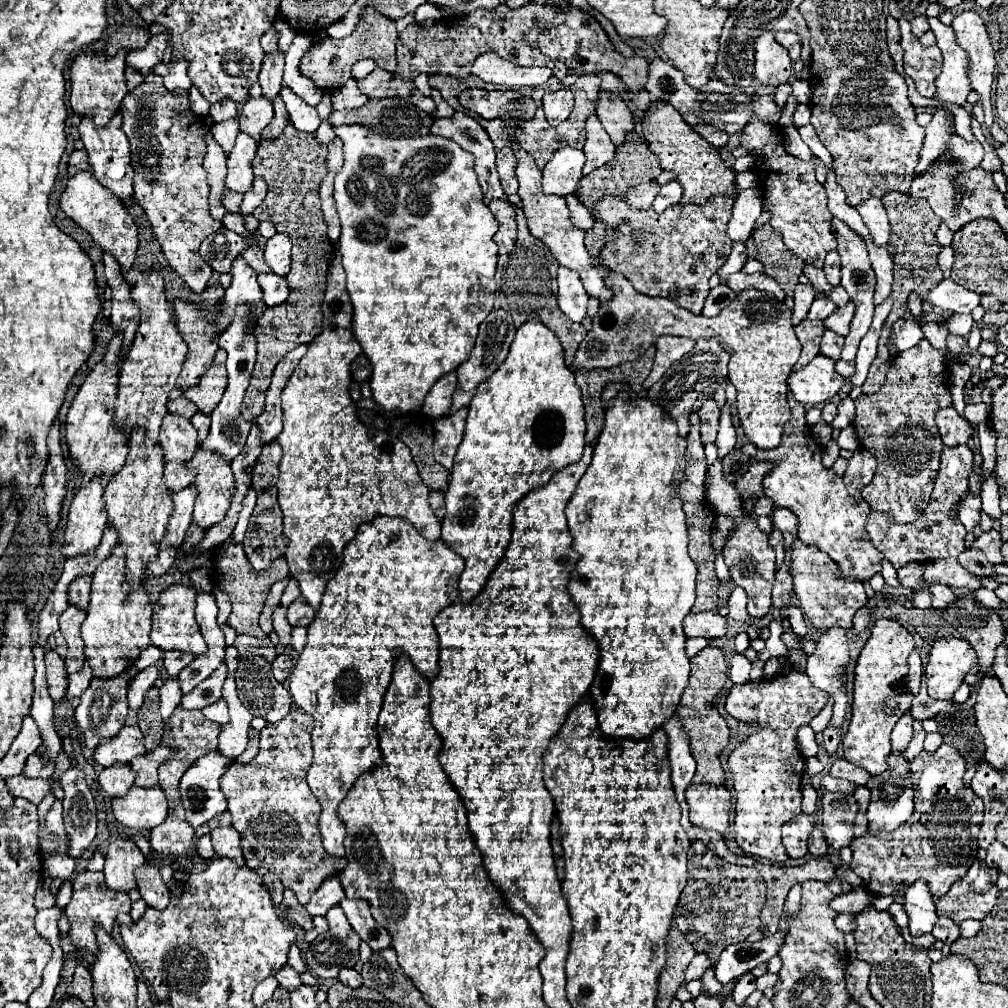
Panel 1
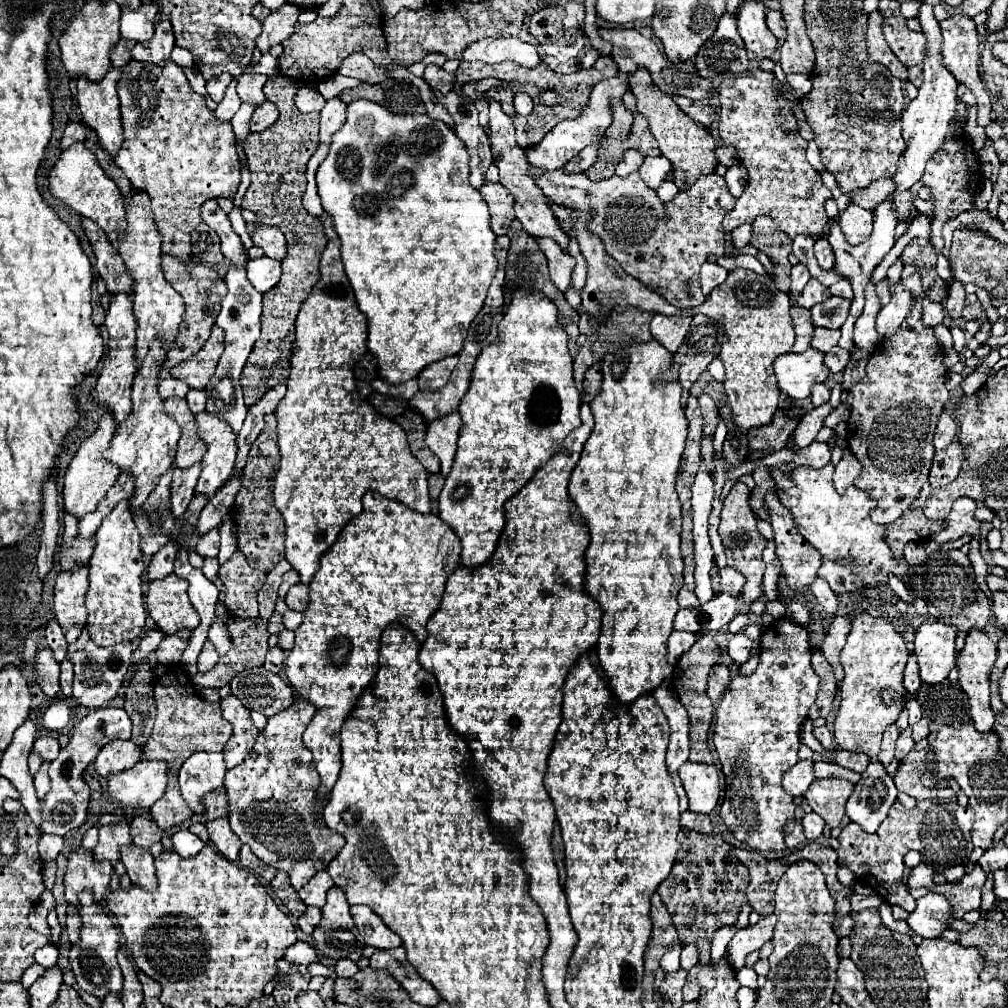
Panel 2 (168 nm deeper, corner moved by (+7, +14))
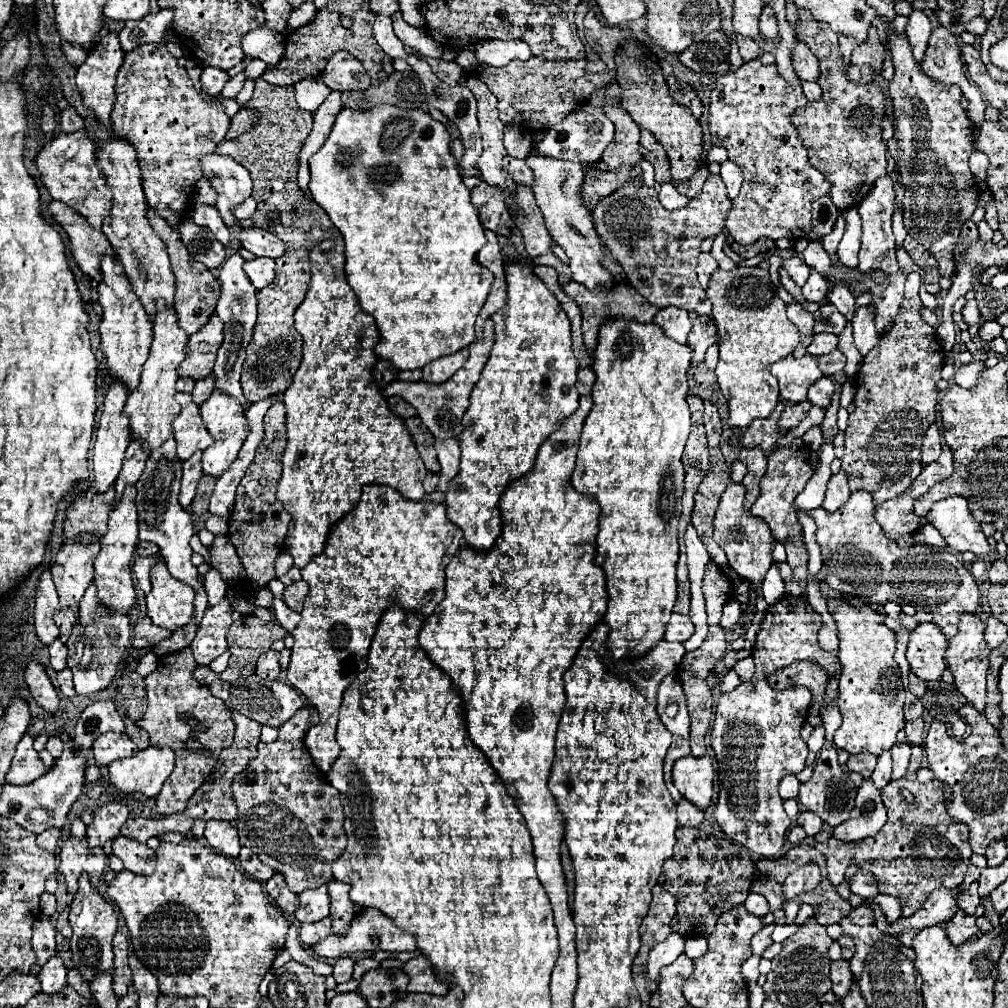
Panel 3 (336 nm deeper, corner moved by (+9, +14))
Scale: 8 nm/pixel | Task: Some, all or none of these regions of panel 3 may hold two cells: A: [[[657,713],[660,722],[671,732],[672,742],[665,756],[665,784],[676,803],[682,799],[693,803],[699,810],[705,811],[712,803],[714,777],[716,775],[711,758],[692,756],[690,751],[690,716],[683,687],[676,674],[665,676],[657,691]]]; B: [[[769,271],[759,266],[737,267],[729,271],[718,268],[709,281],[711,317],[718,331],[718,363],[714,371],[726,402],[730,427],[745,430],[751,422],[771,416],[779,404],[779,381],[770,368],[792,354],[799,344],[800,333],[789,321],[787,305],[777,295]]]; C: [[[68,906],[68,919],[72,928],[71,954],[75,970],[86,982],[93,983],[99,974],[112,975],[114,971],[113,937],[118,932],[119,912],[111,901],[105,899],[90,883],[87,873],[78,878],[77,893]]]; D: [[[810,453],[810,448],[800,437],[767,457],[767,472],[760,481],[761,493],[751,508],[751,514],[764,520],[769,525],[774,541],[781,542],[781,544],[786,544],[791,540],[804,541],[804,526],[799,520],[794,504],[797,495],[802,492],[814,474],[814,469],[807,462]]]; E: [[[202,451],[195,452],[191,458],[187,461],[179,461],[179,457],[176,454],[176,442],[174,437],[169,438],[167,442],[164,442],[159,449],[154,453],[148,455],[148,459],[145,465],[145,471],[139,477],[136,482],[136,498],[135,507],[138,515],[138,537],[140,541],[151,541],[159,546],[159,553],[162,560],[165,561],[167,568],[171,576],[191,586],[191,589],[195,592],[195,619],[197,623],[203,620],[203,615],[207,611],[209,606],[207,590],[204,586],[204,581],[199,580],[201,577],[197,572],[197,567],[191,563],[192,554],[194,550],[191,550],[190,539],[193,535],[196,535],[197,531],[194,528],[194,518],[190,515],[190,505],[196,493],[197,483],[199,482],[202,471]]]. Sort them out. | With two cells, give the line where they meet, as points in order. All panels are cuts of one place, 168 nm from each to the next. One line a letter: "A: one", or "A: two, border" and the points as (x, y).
A: two, border (690, 755), (680, 757), (671, 768), (672, 783), (683, 798)
B: one
C: one
D: one
E: two, border (182, 461), (177, 500), (188, 510)

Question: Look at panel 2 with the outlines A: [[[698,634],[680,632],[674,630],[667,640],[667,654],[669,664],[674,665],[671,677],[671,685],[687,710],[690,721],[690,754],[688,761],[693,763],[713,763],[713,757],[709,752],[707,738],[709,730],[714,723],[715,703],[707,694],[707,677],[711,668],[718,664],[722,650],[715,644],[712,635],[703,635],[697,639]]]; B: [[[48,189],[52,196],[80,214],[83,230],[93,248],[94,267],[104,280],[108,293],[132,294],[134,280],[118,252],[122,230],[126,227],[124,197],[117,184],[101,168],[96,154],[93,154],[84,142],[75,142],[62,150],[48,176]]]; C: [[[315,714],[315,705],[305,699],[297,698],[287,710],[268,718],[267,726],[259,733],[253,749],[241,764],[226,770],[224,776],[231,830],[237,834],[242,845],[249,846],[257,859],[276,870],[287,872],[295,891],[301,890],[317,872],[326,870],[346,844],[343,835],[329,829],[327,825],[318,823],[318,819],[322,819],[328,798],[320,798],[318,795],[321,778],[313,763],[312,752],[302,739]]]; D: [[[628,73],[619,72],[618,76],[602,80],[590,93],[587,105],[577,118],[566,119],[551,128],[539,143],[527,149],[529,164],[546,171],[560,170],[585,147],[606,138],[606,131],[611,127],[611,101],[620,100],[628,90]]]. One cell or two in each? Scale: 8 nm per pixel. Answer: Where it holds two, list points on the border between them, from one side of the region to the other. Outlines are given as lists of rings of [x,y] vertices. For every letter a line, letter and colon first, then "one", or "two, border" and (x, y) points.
A: two, border (696, 638), (684, 652), (674, 665)
B: two, border (80, 216), (92, 219), (106, 235), (110, 243), (117, 249)
C: one
D: one

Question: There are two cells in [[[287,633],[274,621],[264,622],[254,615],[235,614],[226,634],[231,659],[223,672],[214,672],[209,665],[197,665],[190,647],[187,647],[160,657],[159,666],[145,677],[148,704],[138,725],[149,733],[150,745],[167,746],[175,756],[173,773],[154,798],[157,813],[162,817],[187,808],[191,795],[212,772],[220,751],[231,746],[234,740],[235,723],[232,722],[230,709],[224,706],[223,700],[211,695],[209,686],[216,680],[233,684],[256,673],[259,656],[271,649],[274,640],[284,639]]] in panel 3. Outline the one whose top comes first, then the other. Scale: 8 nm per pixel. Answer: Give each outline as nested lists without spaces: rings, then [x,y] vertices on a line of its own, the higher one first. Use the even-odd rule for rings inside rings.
[[[235,614],[234,621],[228,627],[226,634],[228,648],[231,653],[231,659],[228,662],[229,666],[219,674],[211,670],[209,665],[198,665],[195,667],[192,677],[202,686],[209,687],[216,680],[233,684],[238,679],[251,676],[251,674],[256,673],[259,656],[262,656],[267,650],[271,649],[271,644],[274,640],[284,639],[287,633],[283,626],[280,626],[278,623],[276,624],[274,621],[264,622],[260,618],[254,617],[254,615],[241,616]]]
[[[190,647],[159,659],[159,666],[145,677],[148,704],[145,716],[138,722],[149,733],[150,745],[167,746],[175,756],[173,773],[163,783],[154,798],[157,813],[162,817],[183,812],[191,795],[203,784],[219,759],[221,750],[231,746],[235,723],[224,701],[211,695],[208,686],[202,686],[192,677],[195,667]]]

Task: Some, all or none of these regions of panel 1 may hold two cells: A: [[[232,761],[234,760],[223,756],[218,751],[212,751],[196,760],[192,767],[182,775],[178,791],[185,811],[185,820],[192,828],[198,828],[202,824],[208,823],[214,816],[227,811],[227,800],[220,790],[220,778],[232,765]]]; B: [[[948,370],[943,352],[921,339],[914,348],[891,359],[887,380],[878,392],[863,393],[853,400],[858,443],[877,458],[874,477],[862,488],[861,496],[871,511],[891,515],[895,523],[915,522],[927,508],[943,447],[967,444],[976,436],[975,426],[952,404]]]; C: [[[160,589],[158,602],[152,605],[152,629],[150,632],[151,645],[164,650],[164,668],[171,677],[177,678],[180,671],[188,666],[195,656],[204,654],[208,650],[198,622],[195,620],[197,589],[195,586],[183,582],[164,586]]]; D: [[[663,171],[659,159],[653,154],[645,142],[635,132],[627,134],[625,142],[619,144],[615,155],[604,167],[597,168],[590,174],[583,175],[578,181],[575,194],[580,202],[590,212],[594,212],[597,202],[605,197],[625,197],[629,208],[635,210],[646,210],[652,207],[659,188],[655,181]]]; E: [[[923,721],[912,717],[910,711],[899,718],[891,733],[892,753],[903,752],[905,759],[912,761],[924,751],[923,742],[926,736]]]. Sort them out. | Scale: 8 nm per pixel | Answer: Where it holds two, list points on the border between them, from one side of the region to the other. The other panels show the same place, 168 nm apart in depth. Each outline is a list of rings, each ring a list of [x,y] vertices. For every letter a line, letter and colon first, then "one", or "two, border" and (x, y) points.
A: one
B: two, border (951, 403), (939, 408), (934, 415), (937, 432), (944, 445)
C: two, border (164, 651), (167, 649), (179, 649), (195, 655)
D: two, border (654, 181), (635, 185), (626, 193), (626, 196)
E: two, border (915, 721), (912, 724), (912, 735), (903, 751)

